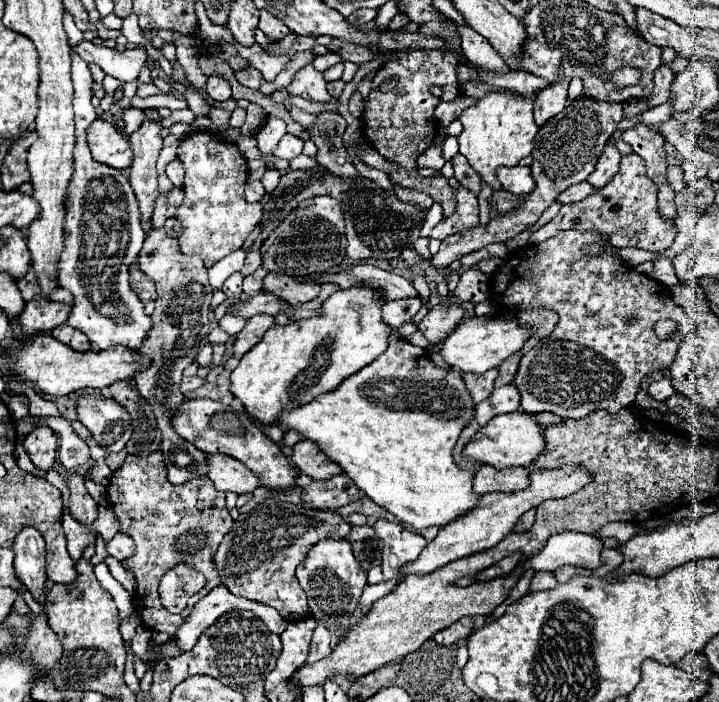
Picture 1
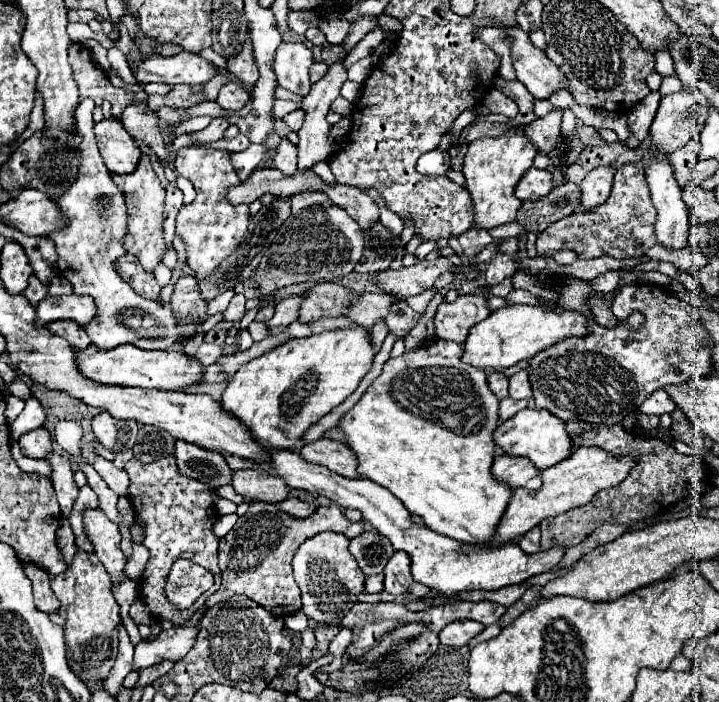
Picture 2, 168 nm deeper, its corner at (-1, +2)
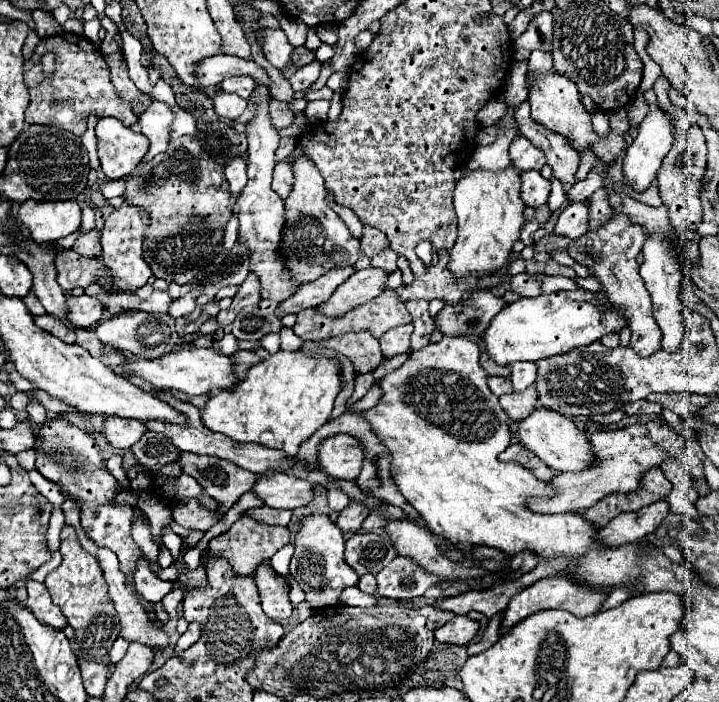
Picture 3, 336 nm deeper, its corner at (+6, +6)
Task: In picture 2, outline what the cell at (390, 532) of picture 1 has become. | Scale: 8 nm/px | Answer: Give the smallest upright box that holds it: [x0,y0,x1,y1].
[384,550,412,594]

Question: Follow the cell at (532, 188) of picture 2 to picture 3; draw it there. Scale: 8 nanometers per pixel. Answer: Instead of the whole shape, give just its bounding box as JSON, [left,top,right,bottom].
[521,170,551,208]

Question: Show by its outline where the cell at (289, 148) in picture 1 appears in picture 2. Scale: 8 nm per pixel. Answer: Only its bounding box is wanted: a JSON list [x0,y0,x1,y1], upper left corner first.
[274,138,298,174]

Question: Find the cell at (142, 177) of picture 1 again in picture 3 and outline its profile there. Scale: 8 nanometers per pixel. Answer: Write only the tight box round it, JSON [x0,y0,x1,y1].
[101,204,151,292]

